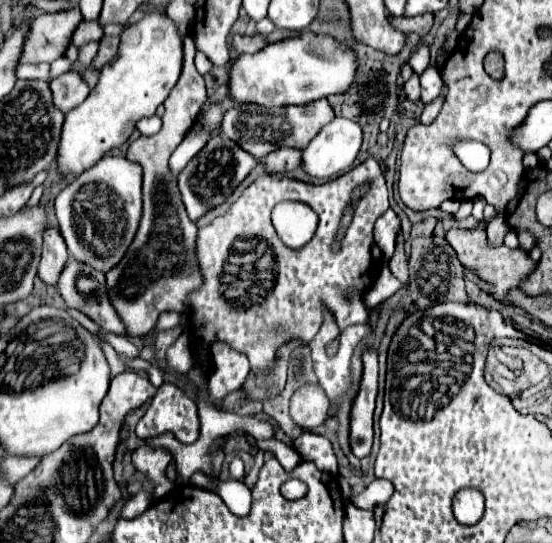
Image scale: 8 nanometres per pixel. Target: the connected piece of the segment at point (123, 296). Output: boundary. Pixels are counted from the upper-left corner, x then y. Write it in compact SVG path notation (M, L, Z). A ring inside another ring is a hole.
M186 36L184 40L184 68L178 84L172 88L164 100L162 130L154 136L140 136L134 140L126 152L130 162L138 162L144 170L142 198L144 214L138 228L138 234L128 248L124 260L106 274L108 296L112 306L122 316L122 322L128 330L128 336L144 336L156 328L158 316L162 312L186 312L188 310L188 292L194 292L204 284L200 266L196 264L196 236L198 228L190 222L186 208L180 200L176 186L176 176L170 172L168 158L174 148L184 140L190 126L194 124L202 104L206 102L204 78L194 66L194 40ZM178 246L184 246L176 254Z

